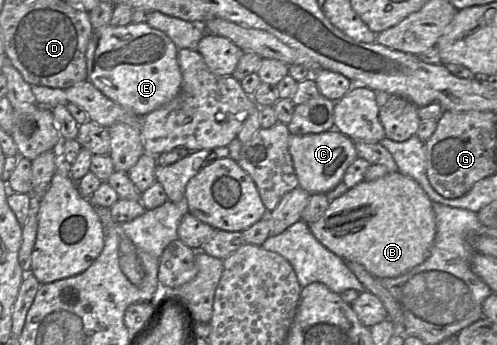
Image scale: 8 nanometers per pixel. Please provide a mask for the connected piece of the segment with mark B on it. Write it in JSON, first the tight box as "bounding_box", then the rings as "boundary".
{"bounding_box":[308,171,436,279],"boundary":[[[399,171],[388,172],[376,180],[361,181],[332,200],[323,215],[308,225],[315,238],[328,250],[345,261],[362,265],[378,279],[400,276],[421,264],[429,256],[436,234],[433,202],[418,182]]]}

